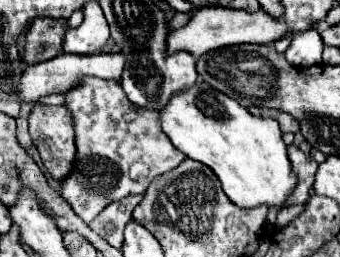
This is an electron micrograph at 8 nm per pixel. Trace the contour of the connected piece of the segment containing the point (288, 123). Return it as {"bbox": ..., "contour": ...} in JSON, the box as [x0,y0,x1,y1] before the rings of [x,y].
{"bbox":[260,110,300,132],"contour":[[[260,110],[260,116],[266,116],[266,118],[274,118],[274,120],[278,120],[278,124],[280,124],[280,130],[282,132],[298,132],[300,128],[298,128],[298,122],[294,120],[294,118],[290,118],[290,114],[284,114],[284,112],[280,112],[280,110]]]}

